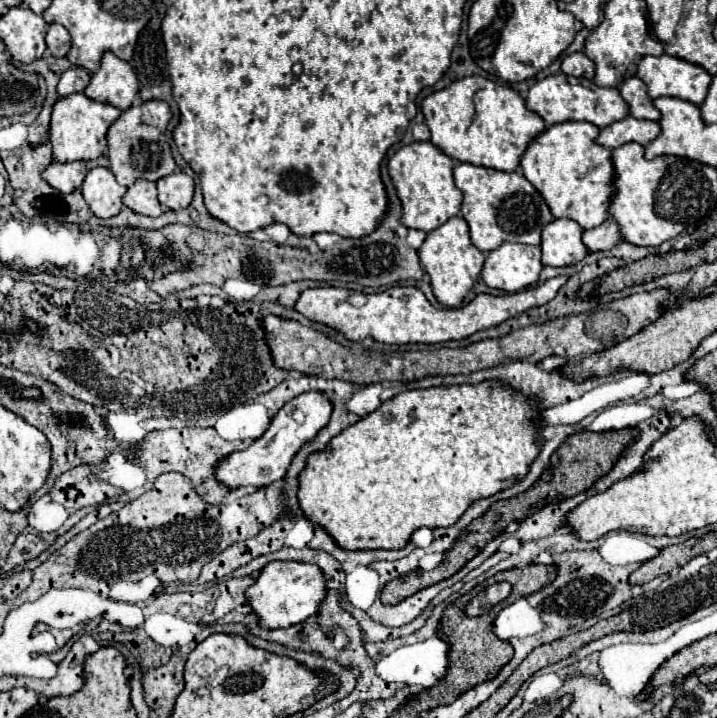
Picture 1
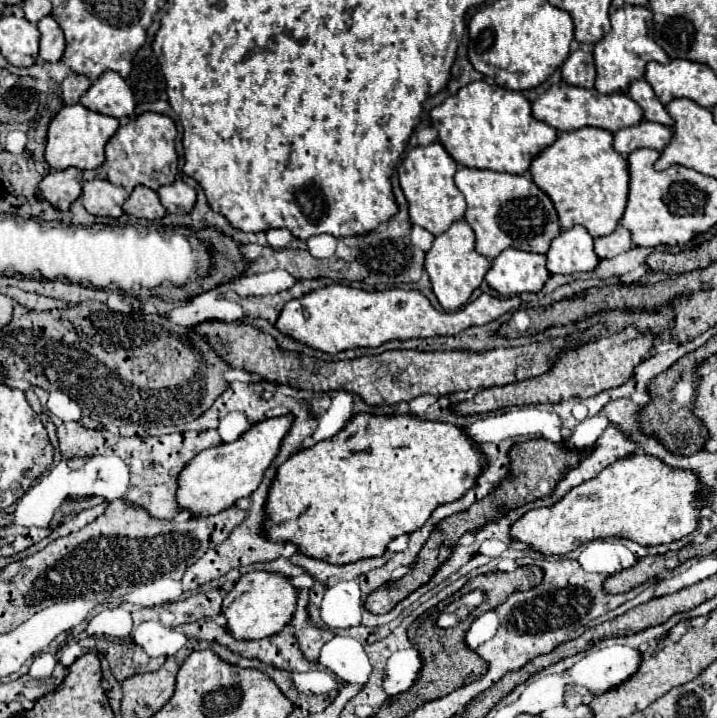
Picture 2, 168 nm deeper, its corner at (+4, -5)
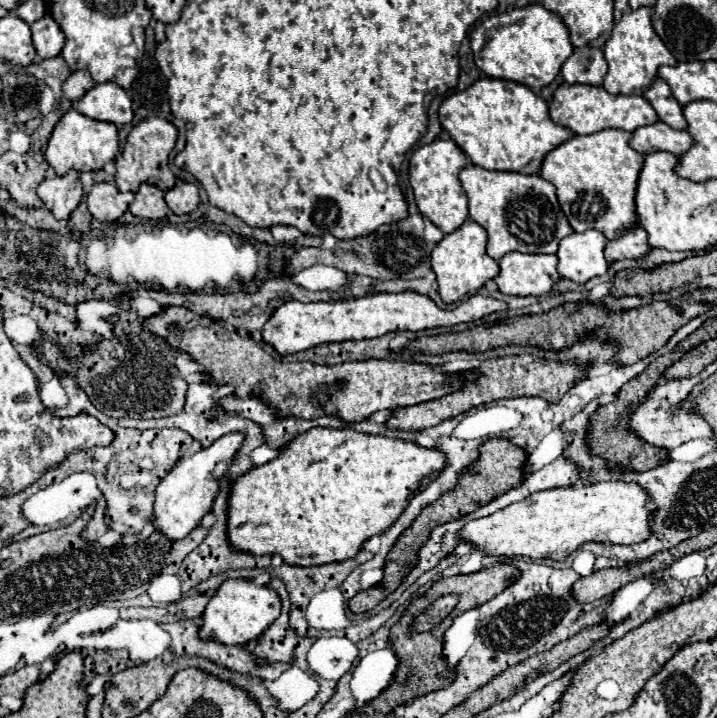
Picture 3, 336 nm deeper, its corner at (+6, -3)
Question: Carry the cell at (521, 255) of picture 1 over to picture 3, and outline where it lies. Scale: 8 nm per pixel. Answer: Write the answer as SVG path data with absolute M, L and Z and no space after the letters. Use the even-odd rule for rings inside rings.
M508 253L500 261L500 275L494 279L502 293L516 297L548 295L560 279L556 255L526 255Z

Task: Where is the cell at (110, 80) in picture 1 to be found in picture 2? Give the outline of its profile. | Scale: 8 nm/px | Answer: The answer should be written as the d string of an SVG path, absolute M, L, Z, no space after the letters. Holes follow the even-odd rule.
M104 71L82 95L80 103L116 119L134 115L134 93L116 71Z

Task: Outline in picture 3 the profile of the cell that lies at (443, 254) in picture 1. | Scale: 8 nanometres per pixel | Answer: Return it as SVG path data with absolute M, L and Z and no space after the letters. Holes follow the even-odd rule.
M466 221L454 233L448 233L432 251L432 269L438 277L438 293L444 303L456 303L466 293L476 291L486 285L486 281L494 279L500 273L498 261L486 255L486 241L488 233L482 225L474 221Z

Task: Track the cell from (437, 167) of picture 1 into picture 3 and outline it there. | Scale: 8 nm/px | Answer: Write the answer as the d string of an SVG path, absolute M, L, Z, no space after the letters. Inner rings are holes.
M436 139L414 151L410 159L410 185L414 189L420 213L444 233L456 231L468 219L468 199L460 185L458 173L468 165L466 153L452 139Z

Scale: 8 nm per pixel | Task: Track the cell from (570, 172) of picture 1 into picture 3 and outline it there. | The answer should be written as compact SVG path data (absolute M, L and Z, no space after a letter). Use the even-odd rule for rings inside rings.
M604 129L586 137L574 135L546 155L540 175L556 187L560 207L576 233L598 229L614 241L636 225L634 197L644 155L628 145L630 137L632 133L622 129Z

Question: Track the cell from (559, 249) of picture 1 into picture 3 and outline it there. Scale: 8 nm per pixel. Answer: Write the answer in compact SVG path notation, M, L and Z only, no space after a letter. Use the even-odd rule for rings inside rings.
M596 231L572 233L560 241L558 249L558 273L576 283L586 283L592 277L604 275L608 271L608 263L604 257L604 249L608 239Z

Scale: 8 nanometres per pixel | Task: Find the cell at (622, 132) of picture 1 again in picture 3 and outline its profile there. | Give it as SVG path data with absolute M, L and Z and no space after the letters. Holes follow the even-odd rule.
M662 121L636 129L630 141L630 147L634 147L642 155L648 155L654 151L668 151L674 155L684 155L692 145L694 141L688 131L676 131Z

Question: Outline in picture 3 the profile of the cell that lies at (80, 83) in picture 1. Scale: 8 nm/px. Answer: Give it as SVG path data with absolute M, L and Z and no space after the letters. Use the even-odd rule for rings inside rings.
M86 69L74 71L66 83L64 83L64 97L70 101L78 101L86 91L90 91L94 87L94 79L90 77L90 73Z

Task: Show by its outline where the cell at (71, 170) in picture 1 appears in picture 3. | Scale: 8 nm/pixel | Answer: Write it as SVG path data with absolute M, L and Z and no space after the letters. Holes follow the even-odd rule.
M70 171L62 177L44 179L38 185L38 197L56 219L68 219L84 197L80 173Z

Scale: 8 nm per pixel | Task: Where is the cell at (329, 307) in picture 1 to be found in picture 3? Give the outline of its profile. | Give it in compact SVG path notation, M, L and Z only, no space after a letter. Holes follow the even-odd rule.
M416 291L404 293L372 293L358 299L344 299L344 301L320 301L320 303L300 303L288 301L272 313L272 317L262 327L262 339L276 349L278 355L298 353L322 343L338 343L338 341L360 341L360 339L374 339L382 337L390 331L422 331L432 327L452 327L458 323L468 323L482 319L490 313L504 311L508 305L494 297L472 295L456 309L444 311L440 309L430 297L420 295Z

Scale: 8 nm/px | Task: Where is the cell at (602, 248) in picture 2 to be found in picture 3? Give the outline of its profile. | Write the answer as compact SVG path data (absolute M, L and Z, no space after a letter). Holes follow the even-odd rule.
M636 225L630 231L626 231L620 239L608 243L606 257L608 263L622 259L642 259L650 253L650 249L652 247L648 245L648 233L640 225Z

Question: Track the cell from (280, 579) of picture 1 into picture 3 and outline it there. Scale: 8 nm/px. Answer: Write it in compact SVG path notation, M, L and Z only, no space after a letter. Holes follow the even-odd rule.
M230 579L220 585L202 613L198 637L204 641L218 641L222 645L246 645L260 637L260 633L280 615L280 597L268 587L254 585L246 579Z

